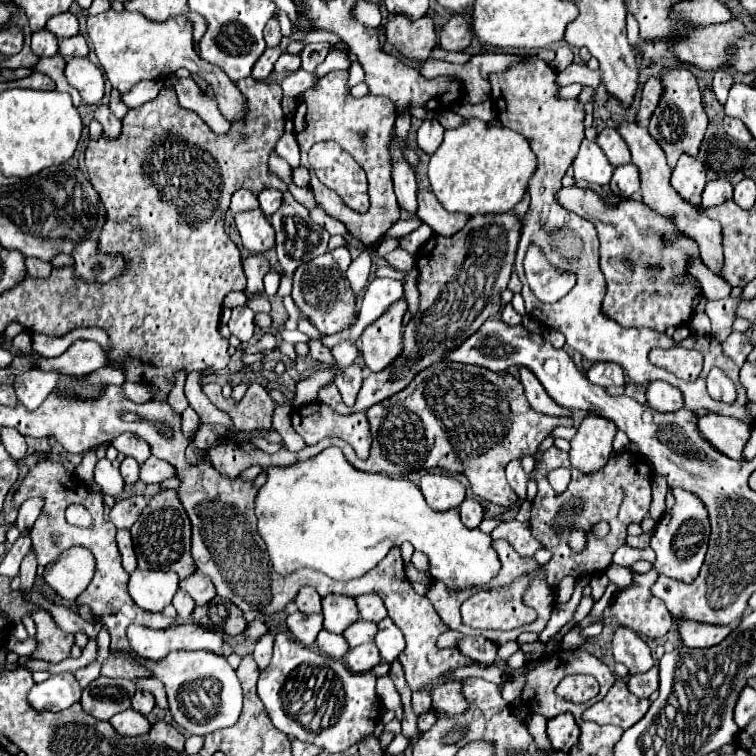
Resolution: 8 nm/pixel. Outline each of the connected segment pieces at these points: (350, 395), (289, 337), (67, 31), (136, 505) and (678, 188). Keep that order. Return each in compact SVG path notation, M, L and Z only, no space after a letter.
M353 364L353 366L347 366L347 370L339 372L337 378L335 378L335 384L343 396L343 402L351 408L355 404L355 398L357 398L357 392L361 388L361 382L363 382L363 376L361 376L361 368L359 364Z
M283 330L279 331L279 335L281 338L287 342L290 342L292 344L296 344L299 342L307 343L309 340L312 340L312 338L309 338L304 333L301 333L299 330Z
M63 12L63 14L57 14L53 16L47 26L45 26L49 32L53 32L57 38L65 38L65 36L75 36L79 34L79 24L77 24L77 18L71 14L71 12Z
M133 496L133 498L117 500L109 512L109 518L117 528L131 528L137 522L137 518L145 506L147 506L145 496Z
M683 154L673 168L671 186L683 200L699 204L701 192L705 188L705 166L697 158Z

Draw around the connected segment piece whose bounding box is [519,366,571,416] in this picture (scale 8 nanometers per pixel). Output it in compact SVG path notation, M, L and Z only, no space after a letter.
M519 366L519 376L521 376L521 384L525 388L525 396L533 410L537 410L541 414L551 414L551 416L571 416L571 412L567 408L555 404L549 398L549 394L543 390L541 382L535 378L535 374L531 374L531 370L527 370L525 366Z

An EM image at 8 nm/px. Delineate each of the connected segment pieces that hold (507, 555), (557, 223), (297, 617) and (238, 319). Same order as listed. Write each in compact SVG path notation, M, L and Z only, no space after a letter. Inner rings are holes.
M495 540L495 550L499 554L501 560L501 570L497 574L497 578L493 578L491 584L487 584L485 588L499 588L499 586L507 586L511 584L519 574L533 574L539 570L539 564L533 558L521 558L509 542L499 542Z
M529 58L527 62L533 62L533 64L519 64L503 74L491 74L491 84L493 84L491 96L493 96L493 102L499 110L501 124L505 128L511 128L511 130L523 134L529 140L531 148L535 150L537 162L539 162L539 170L535 172L535 178L531 178L531 206L523 218L521 238L519 238L519 246L517 246L517 258L515 258L515 270L523 282L521 294L525 300L527 314L535 316L547 328L559 330L567 338L567 346L577 350L589 362L615 362L629 374L629 378L635 384L645 384L651 380L665 380L665 382L677 386L683 392L685 408L689 408L689 410L709 408L717 414L735 416L735 418L749 418L749 414L745 410L747 396L745 396L745 390L741 386L737 386L737 400L733 404L717 402L707 394L705 378L707 378L707 372L711 370L711 366L717 366L717 364L721 370L725 370L727 378L731 378L733 382L739 384L739 366L735 366L735 362L731 362L731 358L723 358L721 344L713 336L695 336L695 340L693 340L695 350L699 350L703 354L705 368L703 368L699 380L683 382L675 374L653 366L647 358L651 348L671 348L673 340L667 334L655 334L655 330L631 332L631 330L619 326L607 314L603 314L601 300L605 298L607 282L605 282L605 276L599 268L597 230L589 220L565 210L557 202L557 194L563 188L561 178L563 178L567 166L573 162L581 140L585 138L583 136L585 110L583 110L583 104L579 104L577 100L555 98L559 86L555 84L555 72L549 68L549 64L539 62L539 58ZM533 244L541 248L541 254L553 266L567 270L567 272L573 272L577 276L577 284L571 288L571 292L555 304L539 302L531 294L531 290L527 288L525 274L523 274L523 258L525 258L527 248Z
M295 612L287 618L291 634L305 646L311 646L323 628L323 614L303 614Z
M247 306L233 308L231 318L229 318L231 334L237 336L241 342L247 342L253 336L253 328L255 328L253 318L255 318L255 314L253 314L251 308L247 308Z

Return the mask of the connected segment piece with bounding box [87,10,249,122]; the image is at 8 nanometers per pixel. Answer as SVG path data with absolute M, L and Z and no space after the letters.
M109 10L109 12L87 18L87 34L93 42L93 50L101 62L109 82L113 84L113 88L117 88L123 94L129 92L141 80L161 80L161 78L173 74L177 68L187 68L191 74L195 74L197 78L205 80L211 86L215 100L219 104L219 110L229 122L243 120L249 112L245 96L227 78L227 74L223 70L219 70L217 66L211 66L209 62L203 62L197 56L197 52L193 50L191 22L185 16L171 18L167 22L157 24L157 22L143 18L137 12L131 14L125 10L123 14L117 14L113 10Z

